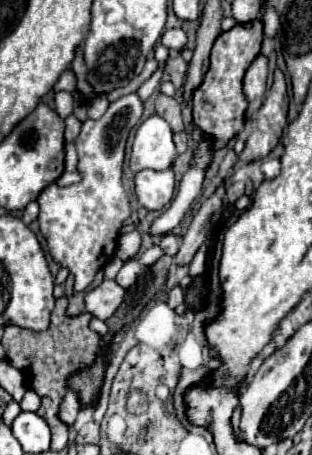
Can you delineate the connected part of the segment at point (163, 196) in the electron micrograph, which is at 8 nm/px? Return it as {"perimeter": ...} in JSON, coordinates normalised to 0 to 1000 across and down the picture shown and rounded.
{"perimeter":[[[468,371],[429,387],[433,422],[452,453],[474,464],[506,464],[558,431],[558,378],[500,378]]]}

